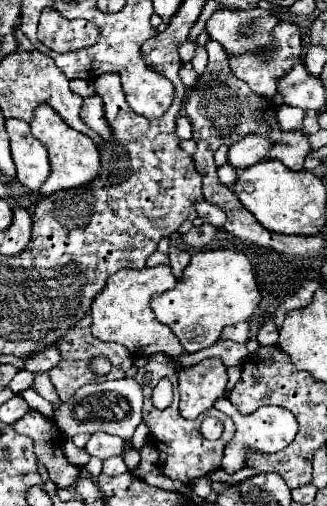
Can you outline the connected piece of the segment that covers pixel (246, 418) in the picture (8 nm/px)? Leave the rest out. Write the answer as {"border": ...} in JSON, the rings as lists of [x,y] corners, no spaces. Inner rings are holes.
{"border":[[[223,398],[221,402],[215,402],[215,408],[221,410],[223,414],[227,414],[231,420],[235,422],[235,436],[231,438],[231,442],[225,446],[223,452],[223,470],[227,472],[237,472],[239,468],[243,468],[243,456],[245,452],[251,450],[259,450],[259,452],[277,452],[283,450],[291,440],[294,440],[298,432],[298,422],[291,412],[287,412],[281,406],[261,406],[259,410],[255,410],[253,414],[241,414],[227,398]]]}

